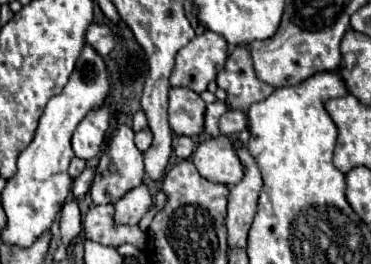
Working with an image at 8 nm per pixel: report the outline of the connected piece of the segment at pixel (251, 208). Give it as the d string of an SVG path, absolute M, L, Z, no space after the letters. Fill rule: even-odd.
M240 140L232 142L232 148L236 150L242 166L244 166L244 180L230 188L228 196L228 216L226 216L226 228L228 228L228 246L246 246L246 236L250 230L250 224L254 220L256 208L258 208L258 196L260 196L260 170L256 166L256 160L250 156L246 146Z

